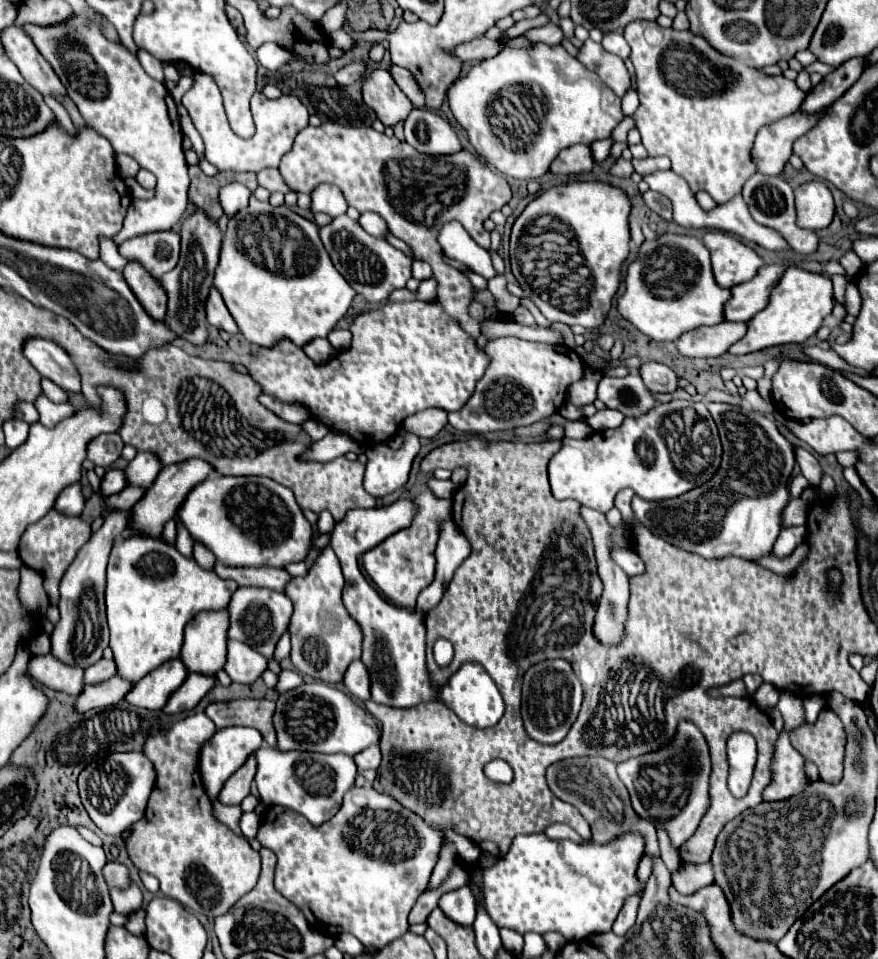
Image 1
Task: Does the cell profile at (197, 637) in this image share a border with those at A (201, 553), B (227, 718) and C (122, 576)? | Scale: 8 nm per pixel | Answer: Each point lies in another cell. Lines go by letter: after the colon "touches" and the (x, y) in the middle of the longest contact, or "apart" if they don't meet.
A: apart
B: apart
C: touches (193, 617)

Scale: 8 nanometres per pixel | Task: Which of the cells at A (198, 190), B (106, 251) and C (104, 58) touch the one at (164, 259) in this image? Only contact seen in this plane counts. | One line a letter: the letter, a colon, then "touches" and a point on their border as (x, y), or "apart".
A: apart
B: touches (121, 253)
C: touches (145, 233)

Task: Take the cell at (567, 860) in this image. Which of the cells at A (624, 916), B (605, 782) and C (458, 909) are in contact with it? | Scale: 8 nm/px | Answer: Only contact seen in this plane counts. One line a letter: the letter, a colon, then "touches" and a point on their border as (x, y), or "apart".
A: touches (623, 905)
B: touches (600, 843)
C: touches (473, 893)

